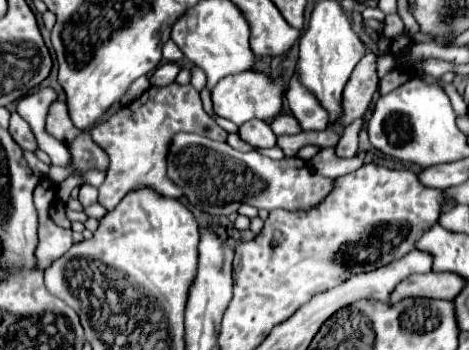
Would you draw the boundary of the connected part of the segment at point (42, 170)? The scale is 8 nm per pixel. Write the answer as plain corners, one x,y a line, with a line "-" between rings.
25,151
23,152
24,158
26,159
30,169
34,171
34,174
39,178
44,178
48,176
50,166
40,161
33,152

